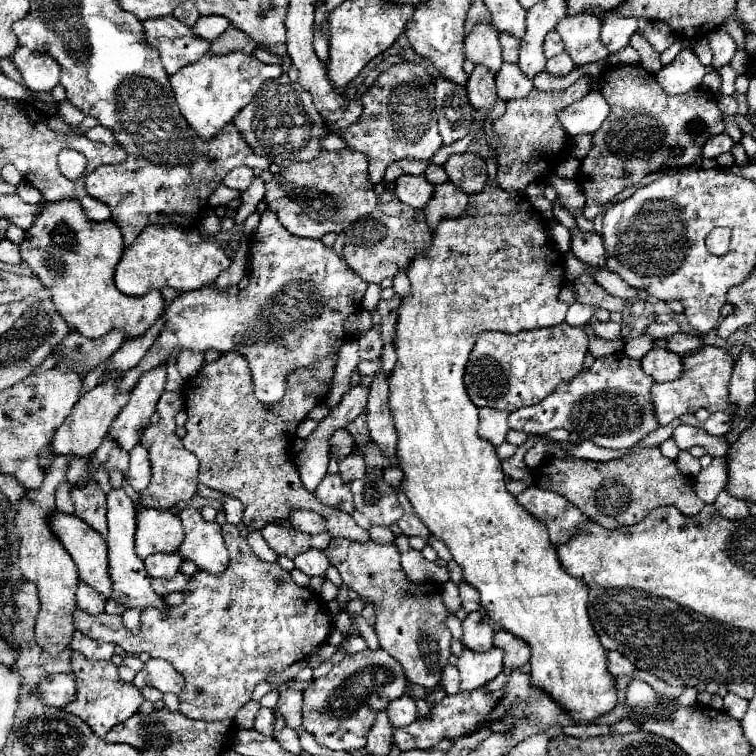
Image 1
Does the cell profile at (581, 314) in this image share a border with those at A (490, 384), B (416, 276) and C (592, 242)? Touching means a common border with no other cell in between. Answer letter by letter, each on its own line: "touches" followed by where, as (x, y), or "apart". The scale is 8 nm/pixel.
A: touches (573, 324)
B: touches (565, 312)
C: apart

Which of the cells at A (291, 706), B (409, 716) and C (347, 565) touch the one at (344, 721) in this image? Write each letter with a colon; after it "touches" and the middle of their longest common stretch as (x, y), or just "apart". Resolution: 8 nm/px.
A: touches (303, 709)
B: touches (394, 699)
C: touches (396, 660)

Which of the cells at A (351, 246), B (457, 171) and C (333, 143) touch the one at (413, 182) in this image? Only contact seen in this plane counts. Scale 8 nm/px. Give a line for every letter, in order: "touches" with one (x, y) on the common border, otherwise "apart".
A: touches (405, 203)
B: apart
C: apart

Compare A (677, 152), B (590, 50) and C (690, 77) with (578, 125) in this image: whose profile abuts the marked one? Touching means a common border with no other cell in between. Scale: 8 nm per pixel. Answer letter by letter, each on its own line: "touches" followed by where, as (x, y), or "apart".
A: touches (607, 114)
B: apart
C: apart

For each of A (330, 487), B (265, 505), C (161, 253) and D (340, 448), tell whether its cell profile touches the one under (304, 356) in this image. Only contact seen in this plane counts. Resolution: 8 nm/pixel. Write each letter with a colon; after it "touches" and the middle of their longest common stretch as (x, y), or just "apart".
A: apart
B: touches (285, 378)
C: touches (197, 289)
D: apart

